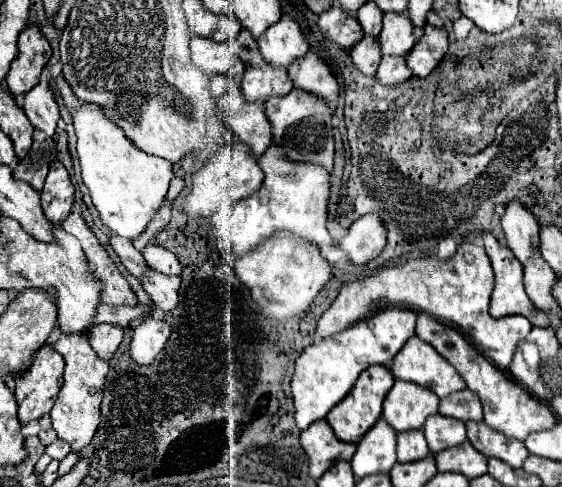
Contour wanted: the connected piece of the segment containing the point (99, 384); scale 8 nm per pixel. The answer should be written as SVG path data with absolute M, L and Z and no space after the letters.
M62 335L54 349L64 357L64 385L58 393L58 399L50 411L52 427L58 433L58 439L64 439L72 445L72 451L86 447L100 423L100 401L104 391L104 379L108 373L108 363L102 361L88 343L88 335Z

